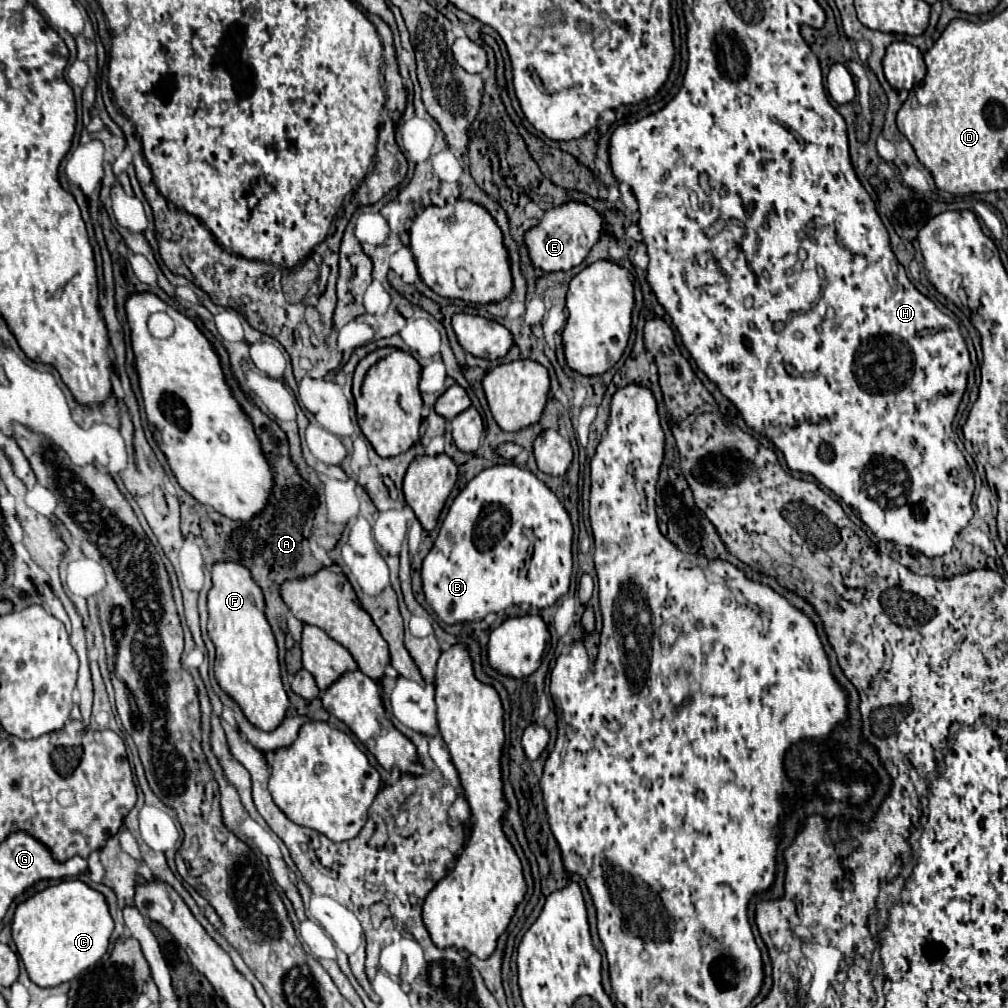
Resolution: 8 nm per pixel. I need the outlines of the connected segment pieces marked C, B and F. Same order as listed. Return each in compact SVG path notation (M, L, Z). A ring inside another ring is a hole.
M61 880L17 904L11 926L17 954L21 956L29 978L37 986L49 988L75 978L107 952L113 918L101 892L81 880Z
M499 464L479 472L451 504L439 536L427 554L421 576L425 598L435 614L447 622L483 620L489 612L503 612L511 604L553 606L569 590L573 558L573 524L559 498L531 470Z
M215 562L211 568L213 586L209 590L207 632L217 648L215 676L219 686L241 706L251 724L273 730L285 718L289 698L283 690L279 652L273 630L265 616L263 592L243 564Z

